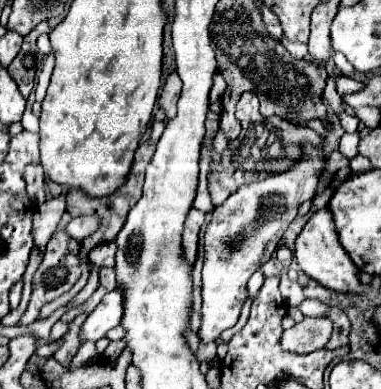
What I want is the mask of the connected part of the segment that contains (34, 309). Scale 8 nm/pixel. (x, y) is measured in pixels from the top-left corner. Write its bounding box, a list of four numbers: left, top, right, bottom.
[19,232,81,326]

